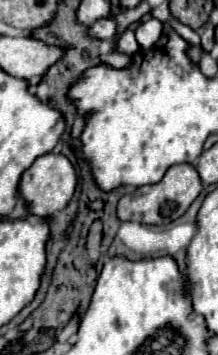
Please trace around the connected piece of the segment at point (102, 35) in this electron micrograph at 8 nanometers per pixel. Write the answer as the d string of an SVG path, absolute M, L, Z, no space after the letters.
M114 18L112 20L98 20L98 22L94 22L90 26L90 36L100 38L100 40L106 40L106 42L112 42L114 40L114 32L116 32Z

